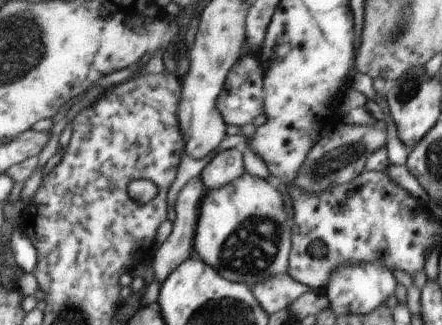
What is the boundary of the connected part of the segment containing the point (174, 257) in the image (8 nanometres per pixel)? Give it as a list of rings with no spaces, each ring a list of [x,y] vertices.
[[[201,175],[193,177],[180,190],[175,202],[175,220],[169,237],[153,254],[154,277],[158,283],[164,280],[178,265],[193,255],[194,236],[199,206],[206,193]]]

